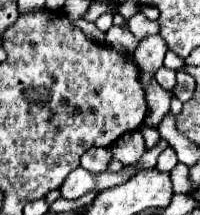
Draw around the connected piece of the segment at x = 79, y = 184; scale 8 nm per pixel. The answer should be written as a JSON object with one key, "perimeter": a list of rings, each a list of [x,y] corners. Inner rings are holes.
{"perimeter":[[[128,165],[118,173],[108,173],[106,171],[106,173],[100,173],[100,175],[94,175],[86,169],[78,167],[64,179],[60,191],[62,191],[64,199],[78,199],[78,197],[86,195],[88,191],[102,191],[102,189],[108,189],[112,185],[122,185],[130,177],[134,177],[136,173],[138,173],[136,165]]]}

